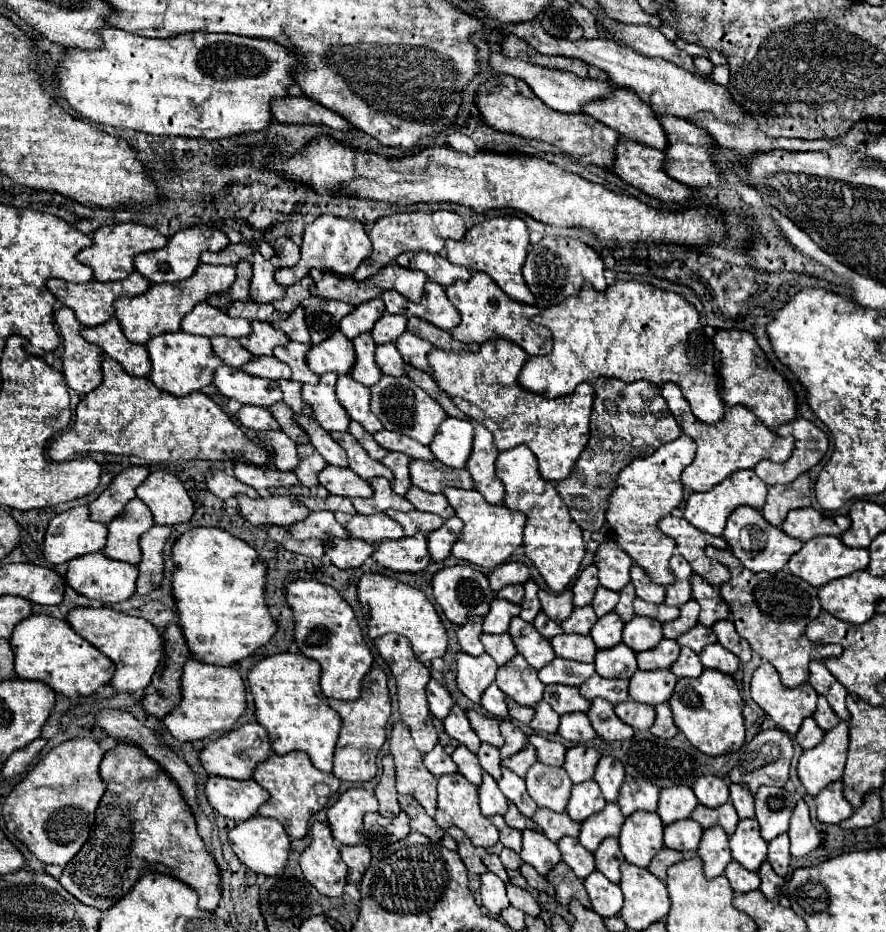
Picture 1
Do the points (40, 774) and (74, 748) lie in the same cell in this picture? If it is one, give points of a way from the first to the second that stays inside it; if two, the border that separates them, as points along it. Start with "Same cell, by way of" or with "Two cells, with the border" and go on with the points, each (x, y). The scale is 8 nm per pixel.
Same cell, by way of (42, 781)

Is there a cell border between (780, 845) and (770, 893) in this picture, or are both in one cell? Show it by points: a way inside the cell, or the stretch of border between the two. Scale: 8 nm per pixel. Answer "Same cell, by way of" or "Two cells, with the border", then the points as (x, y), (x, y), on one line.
Two cells, with the border (767, 860), (771, 864), (771, 867), (773, 867), (773, 869), (775, 870), (775, 873), (785, 878)

